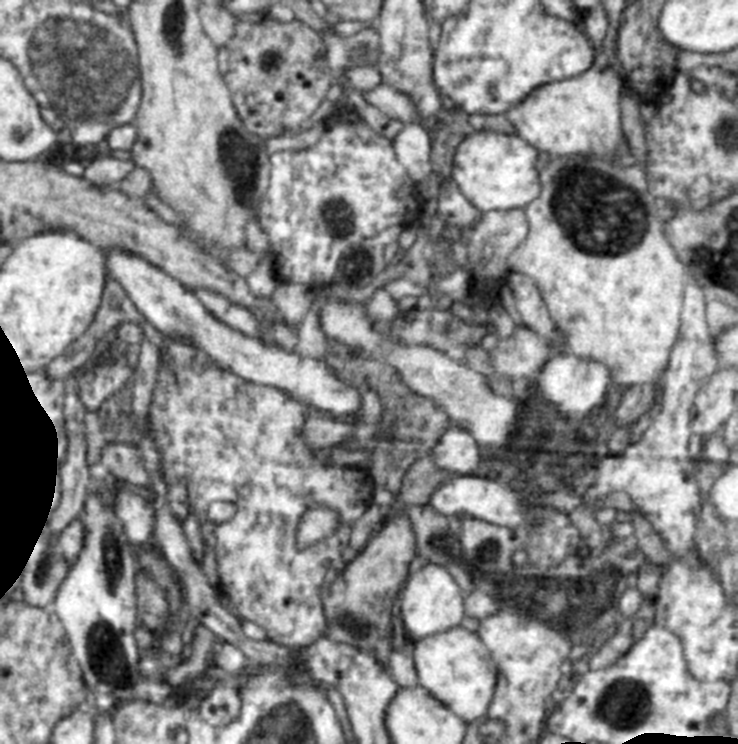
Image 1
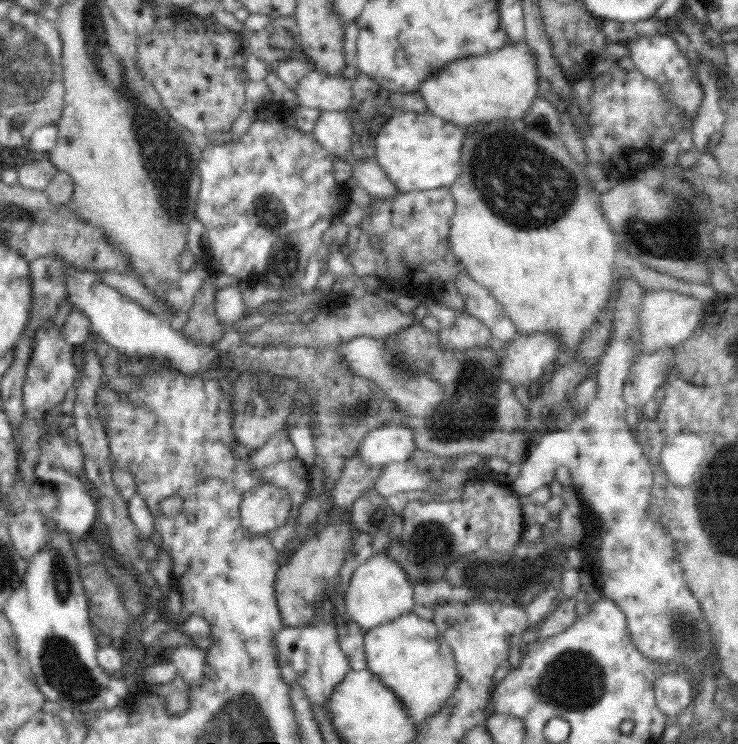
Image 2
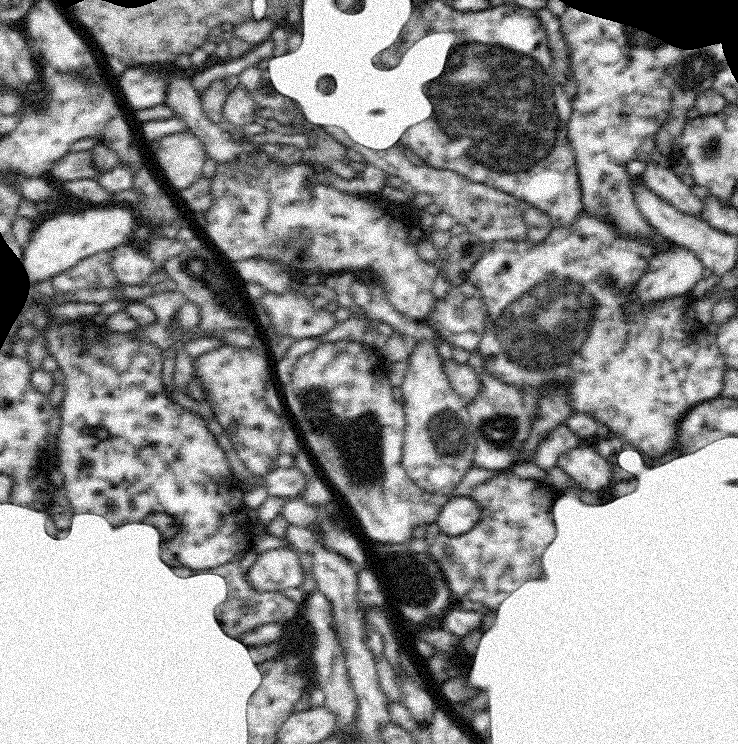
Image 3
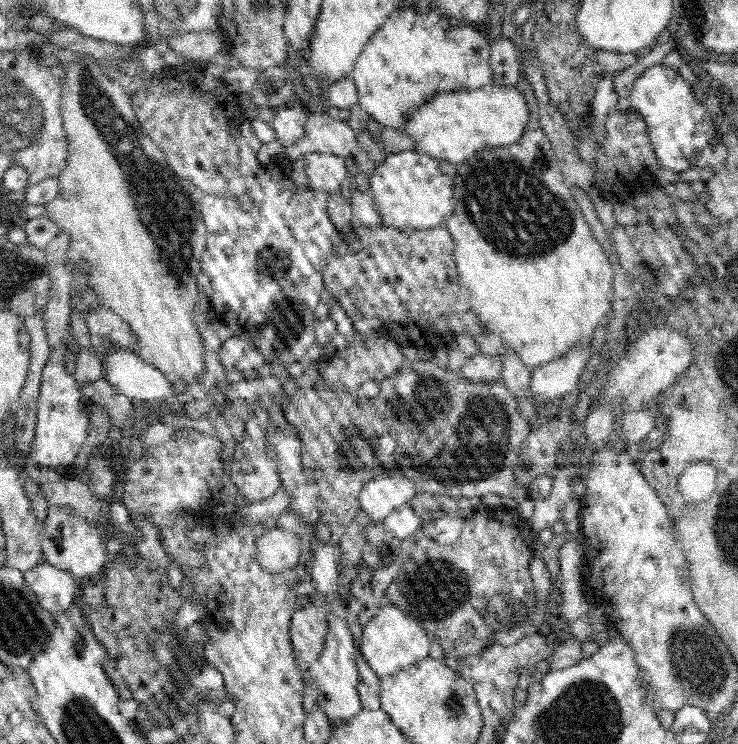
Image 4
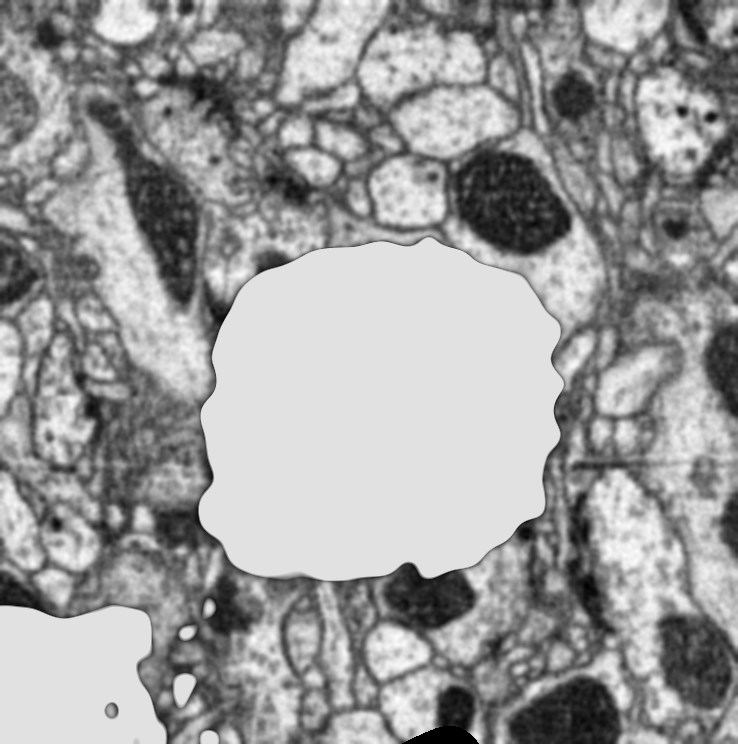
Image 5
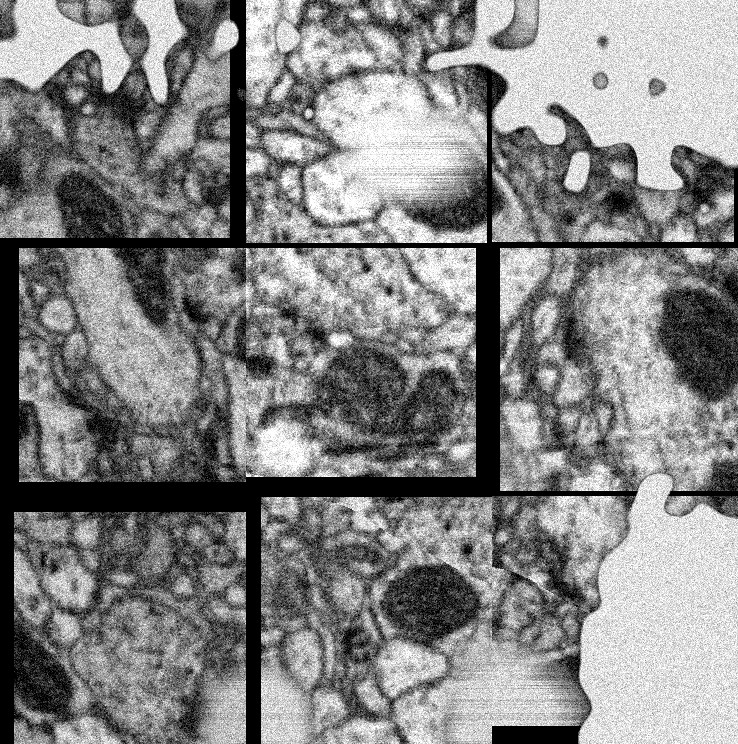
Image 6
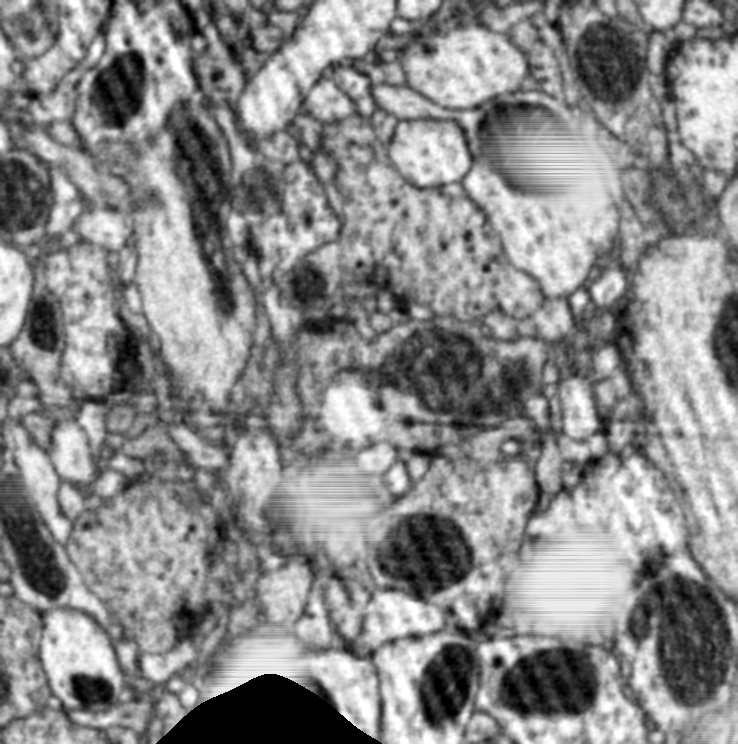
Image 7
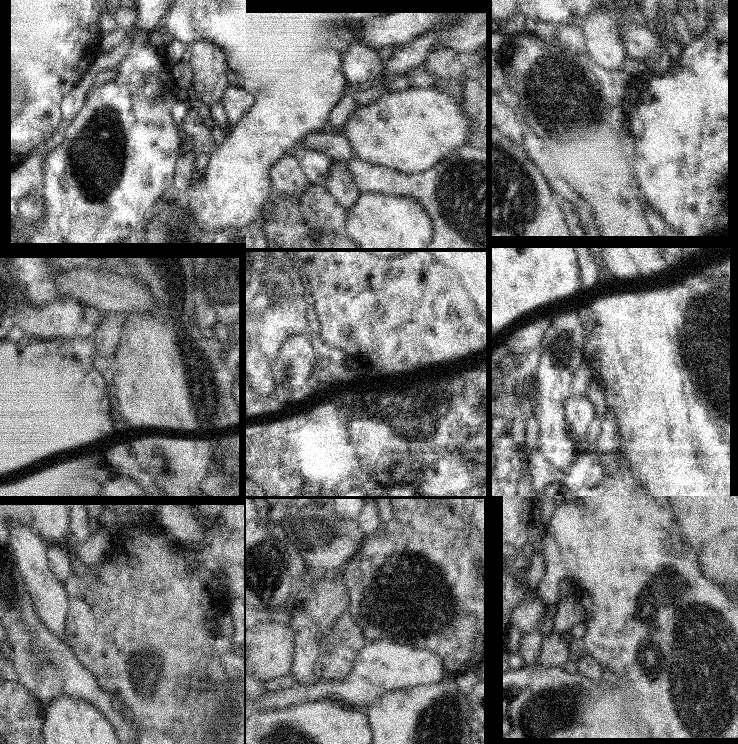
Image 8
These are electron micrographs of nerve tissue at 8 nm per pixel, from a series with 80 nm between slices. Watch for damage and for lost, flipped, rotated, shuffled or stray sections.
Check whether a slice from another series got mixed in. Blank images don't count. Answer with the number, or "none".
3

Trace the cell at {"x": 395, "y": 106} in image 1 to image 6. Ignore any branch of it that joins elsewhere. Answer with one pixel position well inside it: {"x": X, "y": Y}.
{"x": 285, "y": 146}

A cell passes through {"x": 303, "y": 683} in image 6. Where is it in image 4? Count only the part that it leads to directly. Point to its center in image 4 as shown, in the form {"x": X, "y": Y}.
{"x": 309, "y": 626}

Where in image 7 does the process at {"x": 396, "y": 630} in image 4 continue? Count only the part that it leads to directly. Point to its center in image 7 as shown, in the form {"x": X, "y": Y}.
{"x": 391, "y": 614}

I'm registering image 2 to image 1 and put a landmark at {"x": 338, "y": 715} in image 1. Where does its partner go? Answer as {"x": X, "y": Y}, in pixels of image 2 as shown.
{"x": 293, "y": 703}

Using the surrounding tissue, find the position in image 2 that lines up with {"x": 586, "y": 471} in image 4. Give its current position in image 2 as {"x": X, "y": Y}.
{"x": 576, "y": 438}

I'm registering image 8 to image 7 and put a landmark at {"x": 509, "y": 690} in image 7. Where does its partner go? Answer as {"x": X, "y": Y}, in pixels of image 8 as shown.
{"x": 524, "y": 721}

